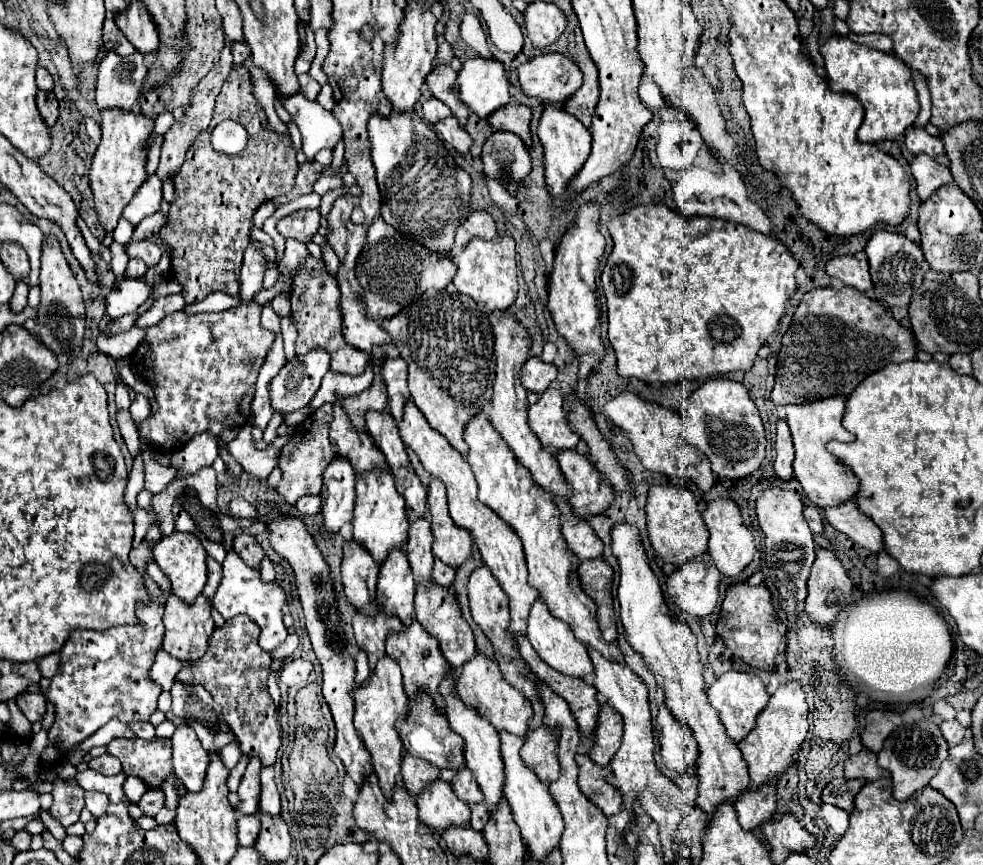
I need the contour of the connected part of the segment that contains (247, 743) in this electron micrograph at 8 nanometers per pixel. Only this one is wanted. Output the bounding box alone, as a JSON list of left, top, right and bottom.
[176,616,282,766]

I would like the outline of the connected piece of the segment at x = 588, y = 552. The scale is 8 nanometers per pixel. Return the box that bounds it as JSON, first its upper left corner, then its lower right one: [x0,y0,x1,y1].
[562,518,602,560]

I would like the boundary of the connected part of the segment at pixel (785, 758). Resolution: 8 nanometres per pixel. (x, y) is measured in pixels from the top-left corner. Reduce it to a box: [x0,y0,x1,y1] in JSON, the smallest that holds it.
[738,682,808,790]

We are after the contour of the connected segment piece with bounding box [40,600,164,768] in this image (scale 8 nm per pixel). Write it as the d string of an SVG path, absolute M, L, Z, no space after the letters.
M150 600L148 606L138 608L138 618L144 626L114 626L114 628L108 628L102 632L78 630L78 632L70 634L70 640L64 644L64 648L60 652L58 672L52 676L50 688L46 690L50 704L54 704L56 720L50 728L50 746L42 752L40 768L58 766L58 762L60 762L58 758L62 758L68 748L72 748L74 744L92 736L100 726L104 726L112 718L124 720L124 724L146 722L150 718L150 714L156 710L156 702L162 692L162 688L148 674L148 670L154 662L154 656L156 656L156 650L160 648L162 636L164 636L162 614L164 614L164 606Z

